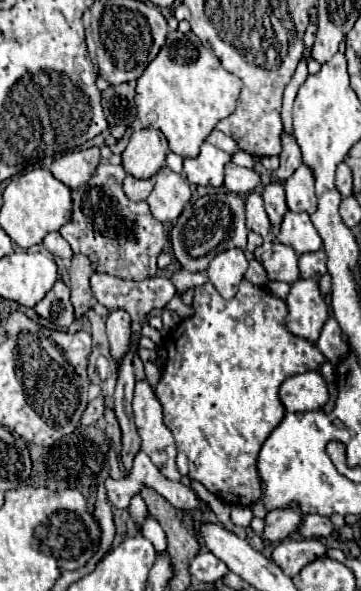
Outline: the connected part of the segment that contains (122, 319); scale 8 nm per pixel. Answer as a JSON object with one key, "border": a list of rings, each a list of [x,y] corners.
{"border":[[[117,308],[111,310],[107,316],[107,336],[111,344],[111,354],[117,362],[121,362],[123,354],[129,348],[129,336],[131,336],[131,318],[125,310]]]}

